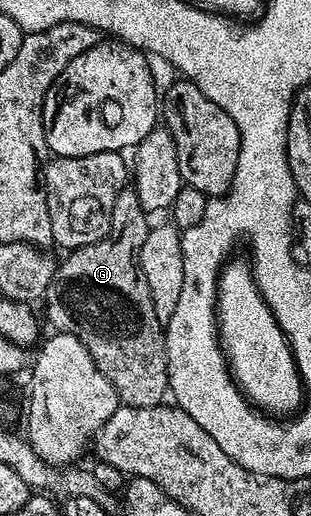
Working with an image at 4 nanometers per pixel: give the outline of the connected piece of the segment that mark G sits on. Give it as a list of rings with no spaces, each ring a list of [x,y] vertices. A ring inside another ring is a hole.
[[[123,189],[113,200],[109,232],[93,244],[70,251],[67,259],[56,265],[45,295],[50,329],[77,336],[113,384],[120,403],[133,408],[158,406],[169,394],[165,326],[153,312],[149,284],[139,271],[141,244],[145,244],[149,229],[147,218],[148,211],[141,208],[135,189]]]

